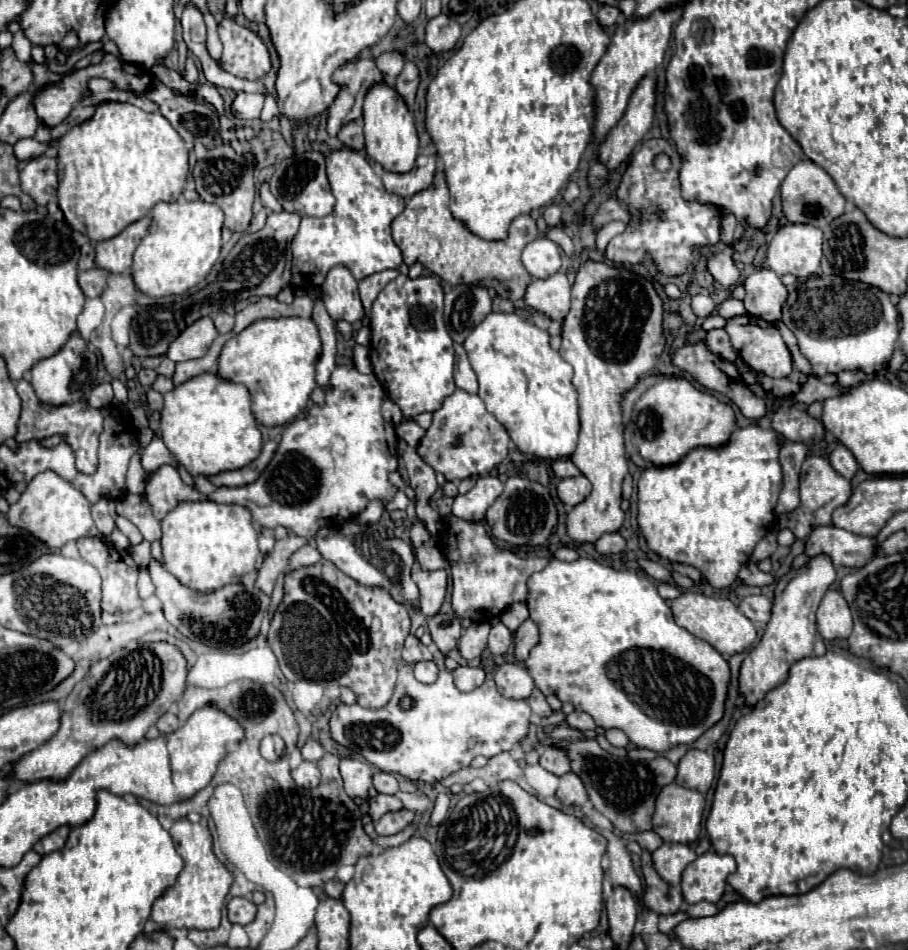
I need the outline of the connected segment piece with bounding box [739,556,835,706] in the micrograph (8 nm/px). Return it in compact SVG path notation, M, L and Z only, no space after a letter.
M815 556L803 568L795 572L795 576L785 584L783 590L775 592L775 604L771 620L759 640L759 644L745 656L739 668L739 690L745 696L747 706L755 706L765 694L787 678L787 672L795 660L807 658L813 652L813 642L817 636L815 612L823 594L835 580L835 568L829 556Z

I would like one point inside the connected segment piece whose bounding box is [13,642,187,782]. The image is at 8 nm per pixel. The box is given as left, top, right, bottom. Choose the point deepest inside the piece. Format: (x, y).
(120, 697)

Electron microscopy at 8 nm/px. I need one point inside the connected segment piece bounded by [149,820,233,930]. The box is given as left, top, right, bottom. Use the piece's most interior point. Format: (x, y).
(194, 901)

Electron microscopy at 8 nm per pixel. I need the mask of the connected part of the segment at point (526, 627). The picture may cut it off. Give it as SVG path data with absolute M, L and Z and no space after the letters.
M525 620L517 630L515 630L515 658L519 662L525 662L529 656L531 648L539 642L539 630L533 620Z

